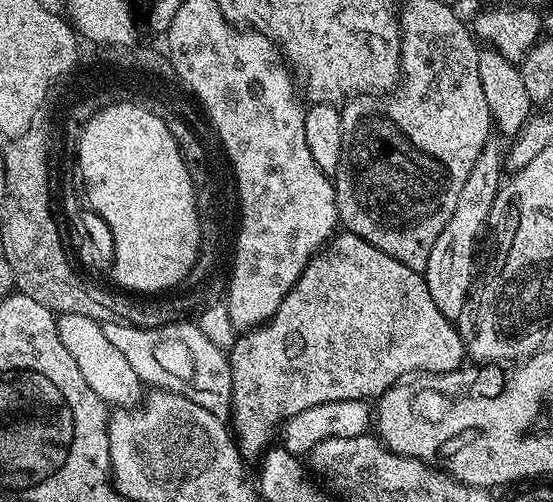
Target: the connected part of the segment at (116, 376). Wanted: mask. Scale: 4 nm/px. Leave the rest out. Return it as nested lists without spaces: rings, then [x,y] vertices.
[[[62,313],[57,317],[57,330],[63,347],[67,347],[71,359],[75,359],[79,371],[83,371],[83,379],[87,379],[91,391],[95,391],[101,401],[114,401],[112,404],[117,407],[140,406],[143,400],[143,383],[139,375],[135,375],[131,363],[127,363],[127,358],[107,340],[107,335],[103,335],[102,322],[87,319],[87,315]]]

